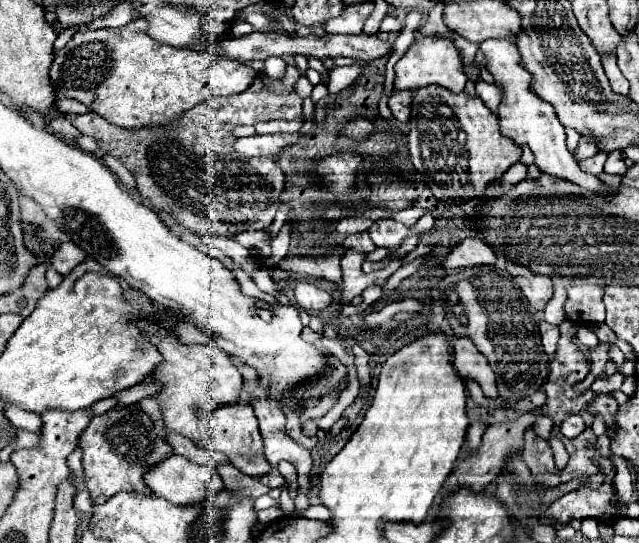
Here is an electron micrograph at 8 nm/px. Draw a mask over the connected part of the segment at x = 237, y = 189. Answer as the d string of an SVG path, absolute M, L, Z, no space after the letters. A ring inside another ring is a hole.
M287 66L285 76L281 80L273 80L267 74L259 74L251 84L251 88L239 94L239 104L229 98L213 98L193 106L191 110L185 112L185 116L179 116L175 122L165 126L145 126L145 128L127 130L103 120L95 112L87 112L83 116L73 118L73 126L81 134L95 138L101 150L105 154L115 156L133 176L139 176L141 172L139 194L147 198L153 206L167 210L185 228L197 234L219 232L219 236L225 236L225 230L231 232L241 232L243 228L263 230L267 228L267 224L271 224L275 216L271 208L279 204L285 176L271 158L239 156L231 148L233 142L231 128L235 124L253 126L255 122L273 120L273 118L285 118L285 120L299 118L303 98L293 88L299 76L301 72L293 66ZM155 152L159 152L159 162L147 166L147 160L151 160ZM265 176L273 176L273 178L265 178ZM197 186L207 188L201 192L209 192L209 194L195 194L199 190L193 188ZM237 208L247 208L243 210L245 214L241 218L241 222L245 222L243 226L237 226ZM211 226L219 226L219 228L213 230Z

